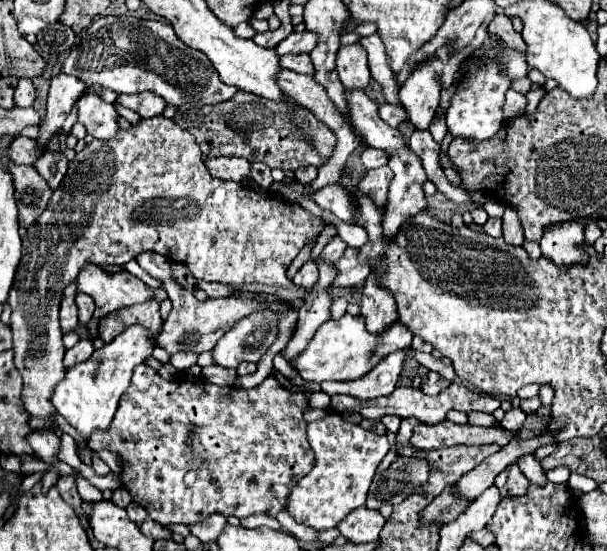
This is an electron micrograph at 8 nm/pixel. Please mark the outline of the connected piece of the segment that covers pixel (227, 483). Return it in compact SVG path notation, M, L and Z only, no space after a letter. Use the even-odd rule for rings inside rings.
M138 365L134 369L130 387L126 389L126 393L122 395L122 401L118 403L116 415L114 415L114 423L110 425L110 429L104 429L102 433L94 433L94 437L90 437L88 445L94 451L100 449L108 449L112 453L118 453L122 459L122 485L124 489L132 495L132 501L138 503L140 507L146 509L146 513L160 525L168 527L174 523L198 523L204 517L208 517L210 513L222 513L222 515L236 515L238 519L248 517L252 513L268 513L272 517L276 517L278 511L284 509L286 505L286 497L290 493L290 489L310 473L310 469L314 467L314 451L308 445L306 439L306 421L302 419L302 413L308 409L308 397L304 393L290 393L284 387L280 387L280 383L274 377L266 377L258 387L252 389L242 389L242 387L220 387L220 385L212 385L206 379L172 379L172 381L164 381L152 367L148 365ZM188 471L196 471L196 483L192 487L184 485L184 475Z

